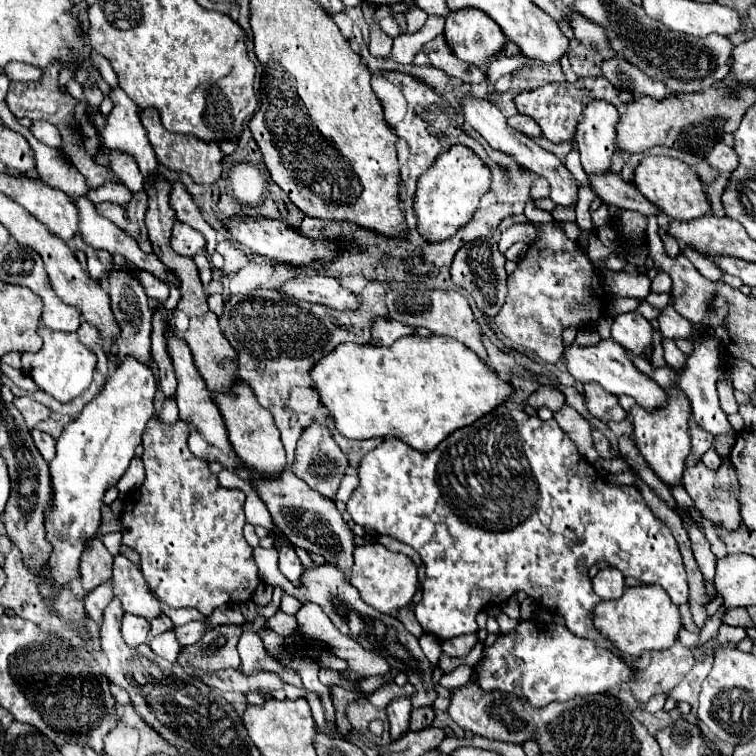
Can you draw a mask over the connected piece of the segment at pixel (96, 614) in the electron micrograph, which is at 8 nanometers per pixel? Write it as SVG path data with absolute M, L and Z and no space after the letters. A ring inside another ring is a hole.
M105 581L99 587L95 587L93 591L89 591L87 599L85 599L85 607L87 607L89 617L93 621L101 621L103 619L103 609L111 603L111 599L113 599L111 581Z

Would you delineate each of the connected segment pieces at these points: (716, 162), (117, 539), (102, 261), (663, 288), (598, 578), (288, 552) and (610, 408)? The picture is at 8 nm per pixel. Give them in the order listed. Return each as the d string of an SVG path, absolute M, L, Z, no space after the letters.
M723 141L709 151L707 161L711 167L715 167L721 173L733 173L737 169L737 153L733 151L733 147L727 147Z
M121 531L119 533L109 533L109 535L103 535L101 539L103 539L103 543L105 543L105 547L109 549L109 553L111 555L117 555L119 553L119 547L121 547Z
M79 233L73 237L73 245L75 245L75 249L79 249L87 255L87 273L91 275L91 279L97 281L101 275L105 275L107 267L113 263L113 255L109 255L109 251L97 251L93 247L85 247L85 243L81 243Z
M657 273L652 281L651 290L656 293L669 293L672 286L672 280L666 273Z
M605 567L593 577L593 591L603 599L619 599L625 591L625 577L615 567Z
M283 541L279 547L279 569L291 583L295 583L295 585L299 583L301 573L303 573L303 565L287 541Z
M585 383L583 399L585 399L587 411L593 417L597 417L597 419L601 419L605 423L627 419L627 411L623 411L623 407L617 403L617 397L615 395L609 395L597 383Z

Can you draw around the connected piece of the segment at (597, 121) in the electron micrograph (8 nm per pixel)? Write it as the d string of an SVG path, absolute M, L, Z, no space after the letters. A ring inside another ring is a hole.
M593 101L589 103L589 107L585 107L583 111L583 119L577 125L577 145L581 151L581 165L587 173L605 173L609 171L611 165L611 157L615 151L615 125L619 121L619 113L617 107L613 107L611 103L605 101Z

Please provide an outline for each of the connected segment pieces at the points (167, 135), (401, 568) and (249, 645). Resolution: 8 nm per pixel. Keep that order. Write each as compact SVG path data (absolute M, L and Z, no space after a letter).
M141 109L141 123L147 129L149 141L155 149L157 161L165 165L171 171L185 171L193 177L195 183L215 183L221 177L221 163L223 163L223 153L217 143L213 141L203 141L195 137L195 143L189 139L189 135L183 133L171 133L161 125L159 111L157 109Z
M367 543L353 551L353 569L349 575L351 585L359 591L361 599L381 613L395 613L411 603L417 591L417 565L403 553L393 553L381 543Z
M245 631L241 635L239 655L241 655L241 661L243 661L241 663L241 671L245 675L251 675L251 673L255 673L259 669L275 671L275 673L281 669L281 665L267 653L259 633L255 633L255 631Z

